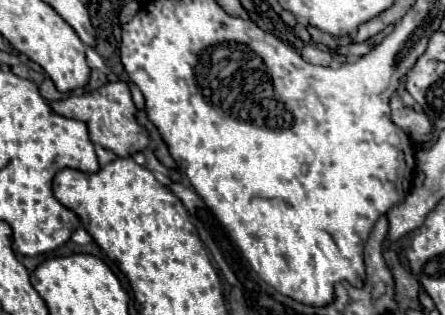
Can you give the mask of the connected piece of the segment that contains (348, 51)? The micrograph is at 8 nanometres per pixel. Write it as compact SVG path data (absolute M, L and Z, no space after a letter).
M387 26L385 30L381 30L377 36L371 36L371 38L367 38L365 42L361 42L361 44L349 44L349 46L339 46L337 48L337 54L341 54L341 56L345 56L345 58L355 58L355 56L363 56L363 54L367 54L367 50L369 48L373 48L375 44L379 44L389 32L393 30L393 26Z

